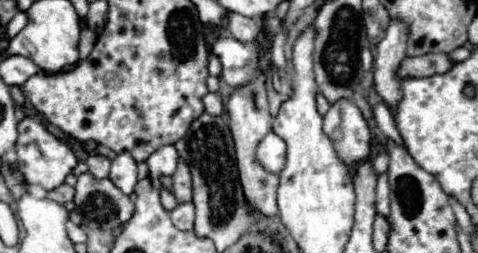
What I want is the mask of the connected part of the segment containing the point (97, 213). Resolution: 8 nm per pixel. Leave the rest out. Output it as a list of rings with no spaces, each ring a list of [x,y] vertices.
[[[83,173],[75,185],[75,205],[83,213],[83,225],[87,229],[117,229],[133,217],[133,201],[121,193],[109,179],[95,179],[91,173]]]

